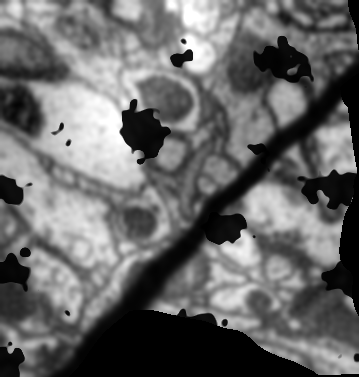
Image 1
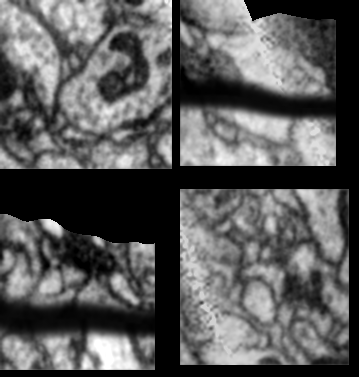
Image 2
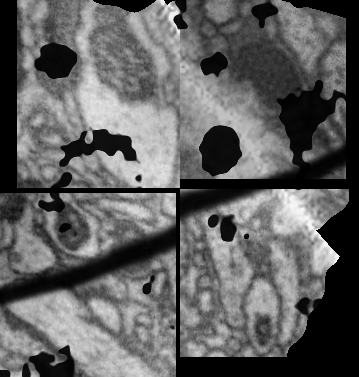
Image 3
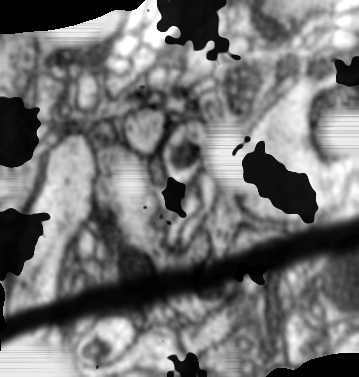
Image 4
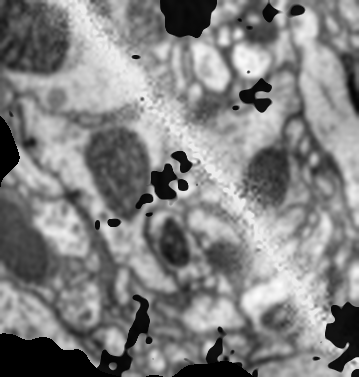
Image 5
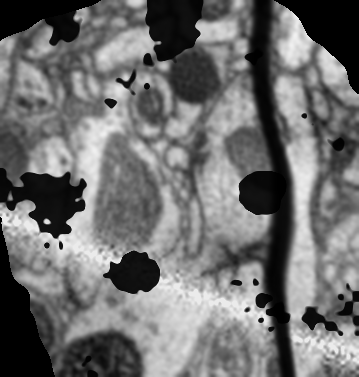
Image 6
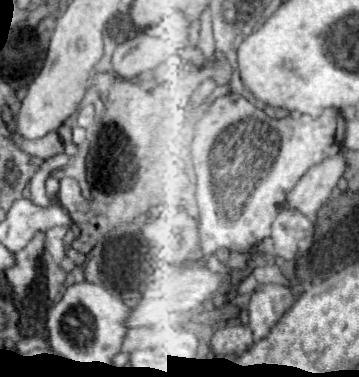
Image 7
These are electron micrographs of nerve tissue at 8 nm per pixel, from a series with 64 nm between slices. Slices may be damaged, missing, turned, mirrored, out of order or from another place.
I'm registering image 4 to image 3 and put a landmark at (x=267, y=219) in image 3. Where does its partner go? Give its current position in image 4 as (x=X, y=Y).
(x=182, y=327)

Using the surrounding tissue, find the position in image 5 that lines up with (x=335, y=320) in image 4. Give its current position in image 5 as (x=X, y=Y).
(x=46, y=287)

